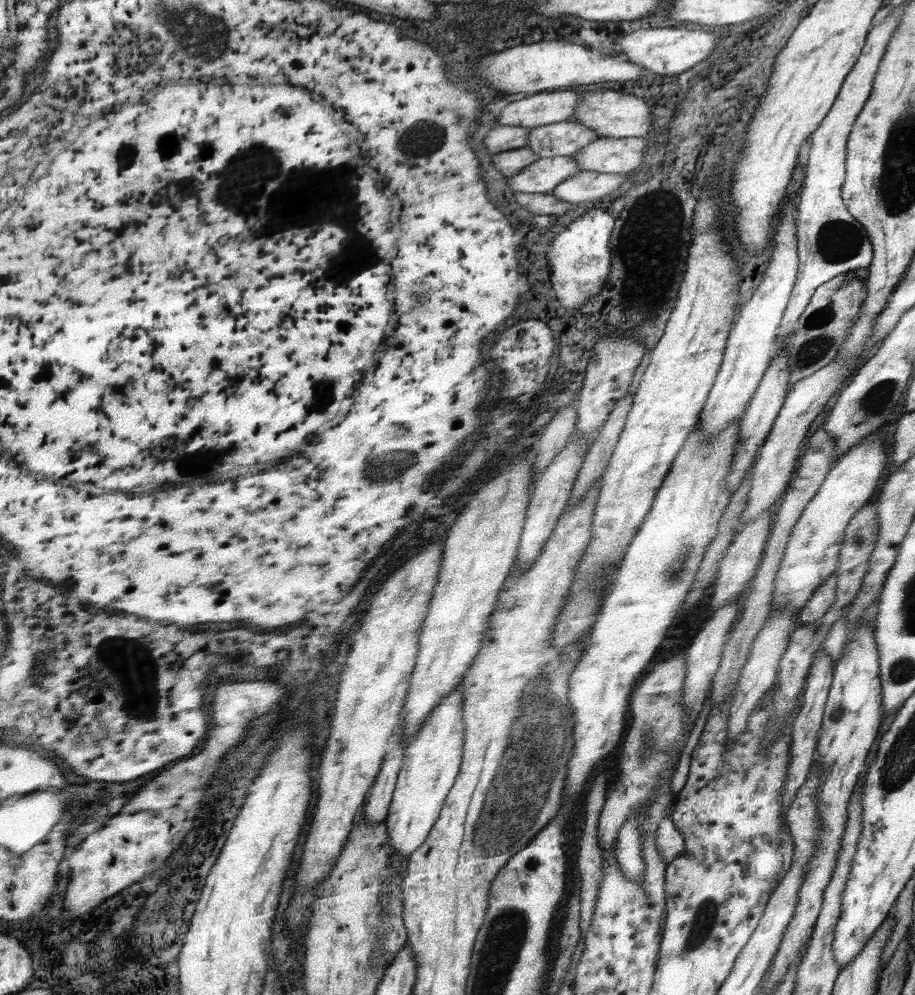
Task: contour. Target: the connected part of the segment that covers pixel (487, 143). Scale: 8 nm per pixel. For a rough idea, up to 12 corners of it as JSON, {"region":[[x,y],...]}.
{"region":[[496,124],[481,144],[492,154],[524,148],[530,129]]}

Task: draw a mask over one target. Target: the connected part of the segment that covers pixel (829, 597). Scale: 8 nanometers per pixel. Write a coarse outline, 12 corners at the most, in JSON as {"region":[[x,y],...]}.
{"region":[[830,575],[801,608],[798,624],[815,625],[836,600]]}

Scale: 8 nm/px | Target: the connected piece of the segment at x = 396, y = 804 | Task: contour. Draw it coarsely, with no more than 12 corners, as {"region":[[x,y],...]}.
{"region":[[461,688],[405,748],[384,826],[399,857],[437,823],[464,759]]}

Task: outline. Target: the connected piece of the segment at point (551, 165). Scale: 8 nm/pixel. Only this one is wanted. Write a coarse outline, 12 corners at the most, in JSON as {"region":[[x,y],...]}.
{"region":[[571,156],[536,159],[507,177],[514,193],[552,195],[582,170]]}

